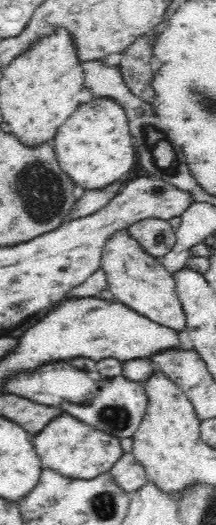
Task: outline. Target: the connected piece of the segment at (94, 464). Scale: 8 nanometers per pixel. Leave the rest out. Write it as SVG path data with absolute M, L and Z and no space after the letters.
M67 413L53 417L38 433L33 434L32 445L43 469L77 479L97 478L98 474L108 472L123 454L119 438Z

